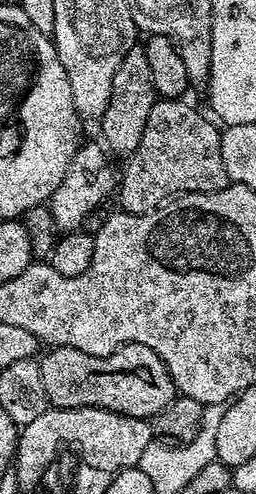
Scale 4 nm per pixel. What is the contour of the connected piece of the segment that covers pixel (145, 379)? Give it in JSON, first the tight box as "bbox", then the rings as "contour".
{"bbox":[40,342,175,420],"contour":[[[128,342],[126,346],[119,346],[117,349],[112,350],[107,356],[91,356],[87,352],[79,352],[75,348],[70,346],[53,346],[50,349],[50,354],[46,358],[40,359],[41,371],[43,372],[43,389],[47,392],[47,400],[50,407],[59,410],[74,410],[75,408],[103,408],[104,410],[110,410],[116,414],[122,414],[128,418],[144,418],[146,420],[152,420],[156,418],[159,411],[163,408],[167,408],[167,404],[171,404],[175,397],[175,387],[171,376],[167,372],[165,362],[159,360],[159,356],[155,356],[155,352],[151,348],[147,348],[143,344],[135,344],[134,342]]]}

